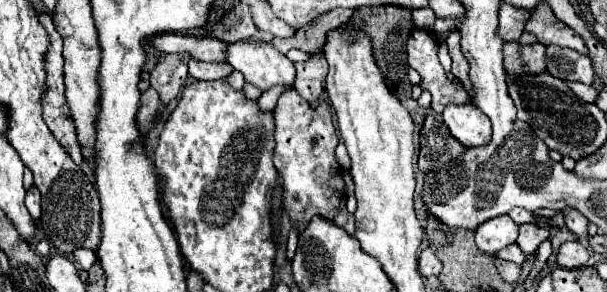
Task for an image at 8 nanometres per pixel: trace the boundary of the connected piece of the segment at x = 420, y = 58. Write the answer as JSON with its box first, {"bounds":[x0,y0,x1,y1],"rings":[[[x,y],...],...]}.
{"bounds":[408,30,470,116],"rings":[[[414,30],[414,32],[412,32],[412,36],[410,36],[410,40],[408,40],[408,64],[410,64],[416,72],[420,72],[420,76],[422,76],[420,86],[426,88],[426,90],[430,90],[430,94],[432,94],[432,110],[434,110],[436,116],[438,116],[448,104],[468,104],[468,102],[470,102],[470,96],[468,96],[468,92],[464,90],[464,86],[462,86],[462,84],[456,84],[456,86],[454,86],[454,82],[446,76],[446,72],[444,72],[444,68],[442,68],[442,64],[440,64],[440,60],[438,60],[438,40],[436,40],[434,32],[430,32],[430,30]]]}

